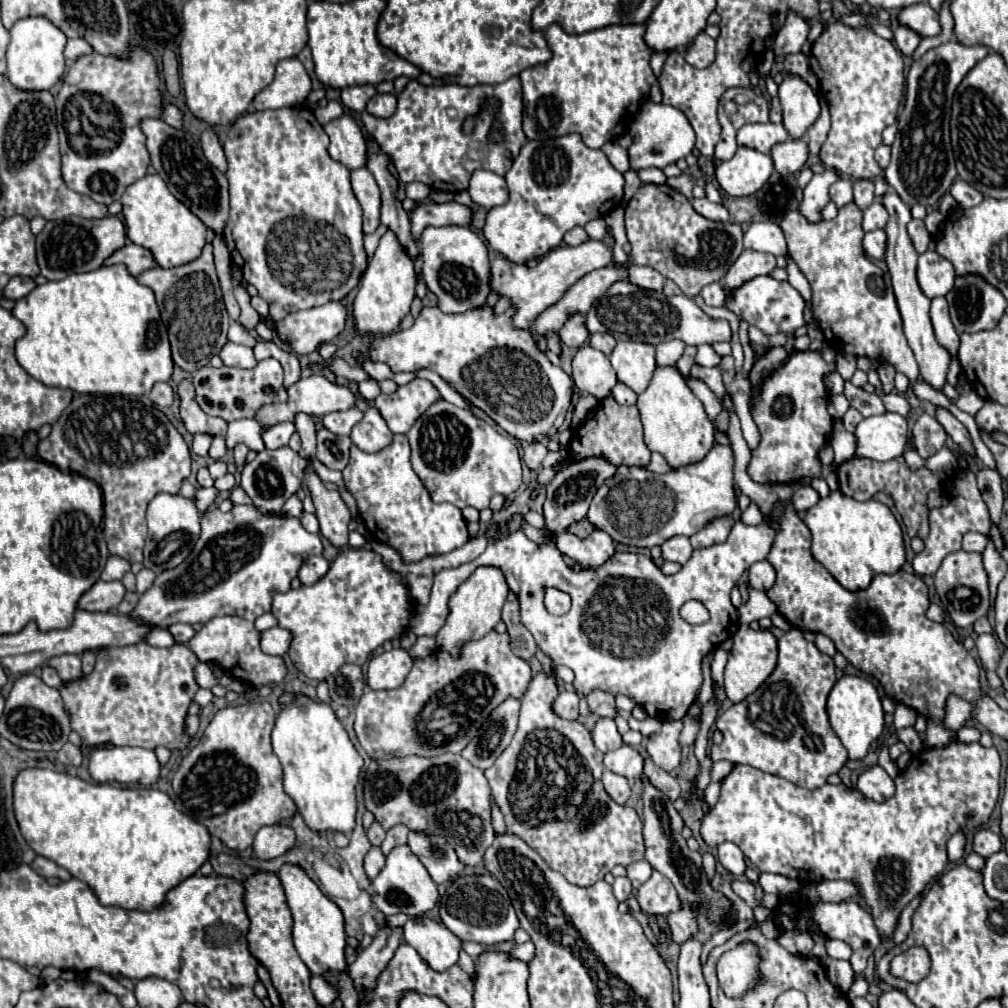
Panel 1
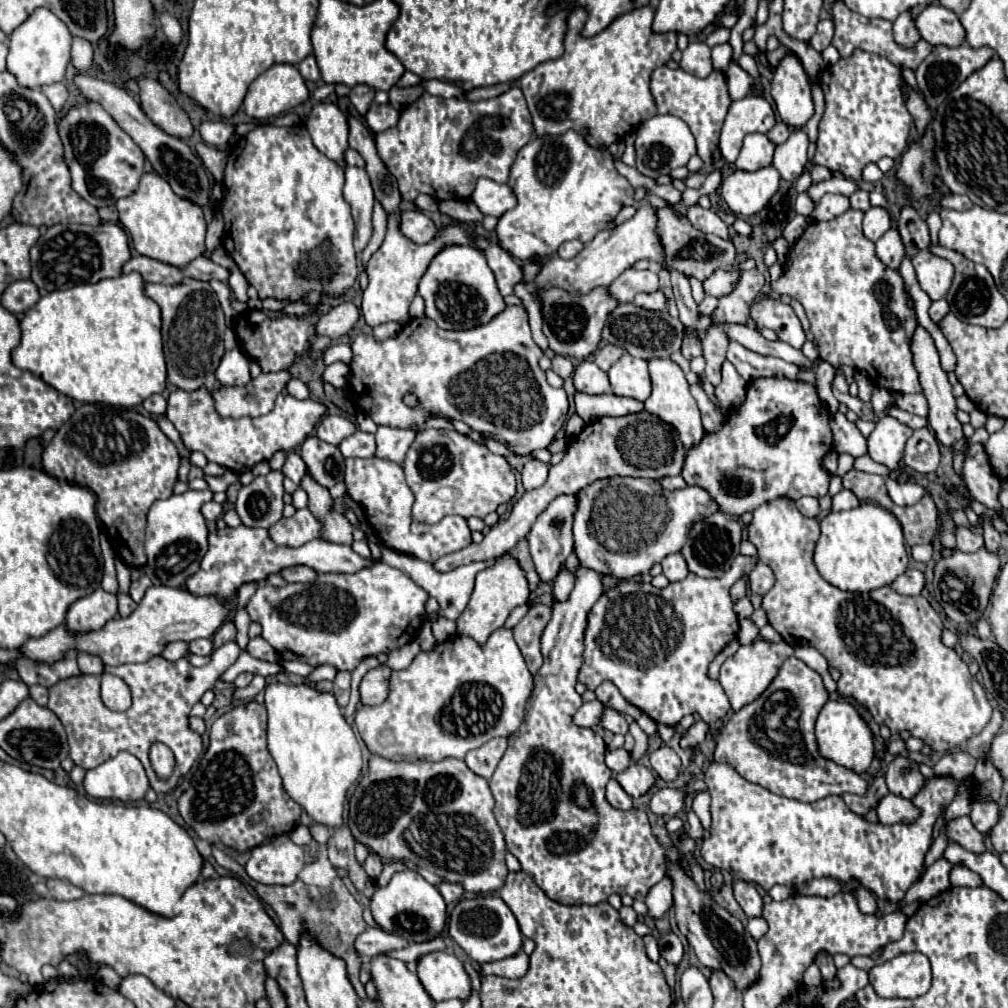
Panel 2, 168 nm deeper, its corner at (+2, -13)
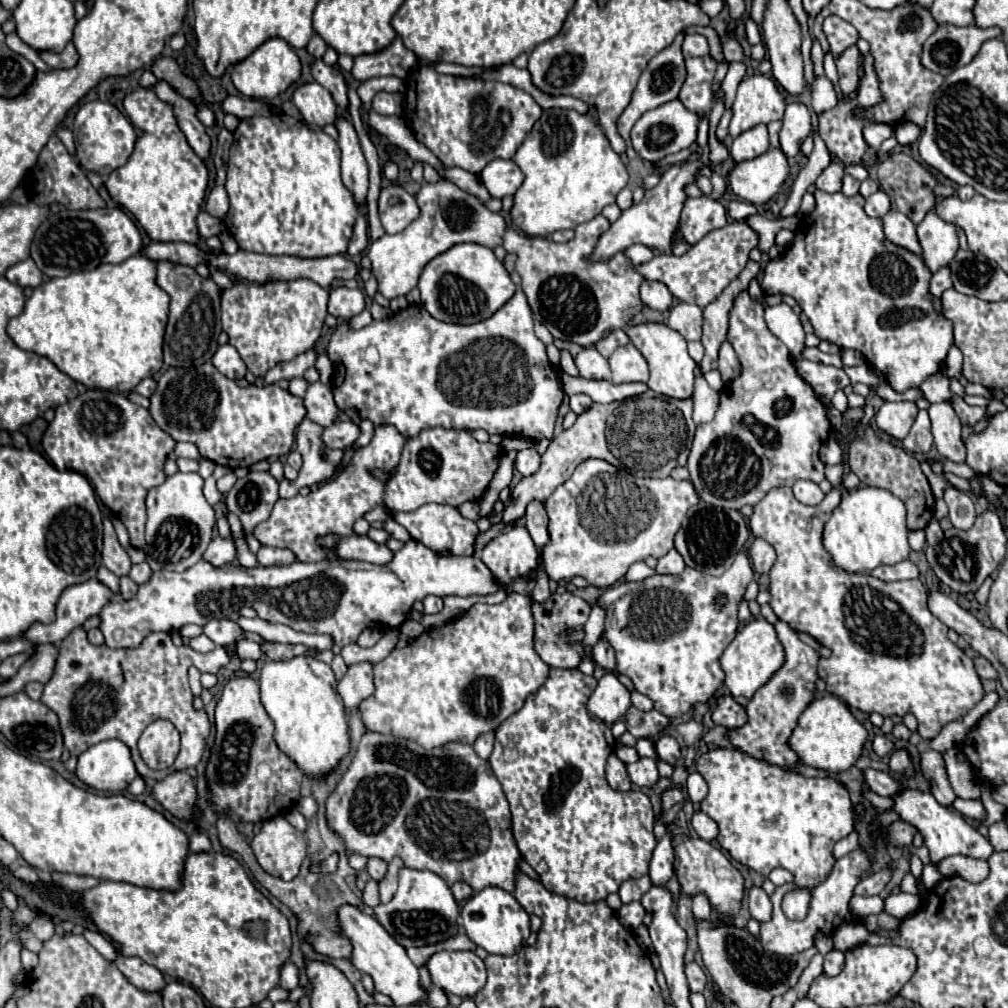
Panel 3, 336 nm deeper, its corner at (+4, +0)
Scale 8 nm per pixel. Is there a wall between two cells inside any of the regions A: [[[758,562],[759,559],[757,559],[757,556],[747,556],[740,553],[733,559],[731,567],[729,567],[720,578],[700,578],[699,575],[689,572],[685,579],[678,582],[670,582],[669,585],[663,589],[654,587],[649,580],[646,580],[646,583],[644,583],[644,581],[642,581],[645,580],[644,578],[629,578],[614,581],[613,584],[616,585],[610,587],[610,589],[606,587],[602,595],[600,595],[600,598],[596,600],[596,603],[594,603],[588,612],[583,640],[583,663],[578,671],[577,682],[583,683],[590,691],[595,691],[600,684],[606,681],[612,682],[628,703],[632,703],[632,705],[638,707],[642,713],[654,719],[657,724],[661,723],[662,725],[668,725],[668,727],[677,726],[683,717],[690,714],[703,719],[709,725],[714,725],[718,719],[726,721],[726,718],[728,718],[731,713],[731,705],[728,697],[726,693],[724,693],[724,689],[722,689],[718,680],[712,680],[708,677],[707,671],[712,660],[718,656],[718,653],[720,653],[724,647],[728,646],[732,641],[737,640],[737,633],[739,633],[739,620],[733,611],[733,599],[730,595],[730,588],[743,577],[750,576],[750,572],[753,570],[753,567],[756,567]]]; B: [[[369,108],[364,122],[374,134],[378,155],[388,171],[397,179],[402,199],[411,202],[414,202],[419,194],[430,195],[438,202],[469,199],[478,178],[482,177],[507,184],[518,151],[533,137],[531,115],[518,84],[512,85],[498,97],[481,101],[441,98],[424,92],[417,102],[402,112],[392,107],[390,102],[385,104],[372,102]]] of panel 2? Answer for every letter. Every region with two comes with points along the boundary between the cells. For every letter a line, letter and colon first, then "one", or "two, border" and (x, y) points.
A: one
B: two, border (400, 112), (396, 124), (374, 135)

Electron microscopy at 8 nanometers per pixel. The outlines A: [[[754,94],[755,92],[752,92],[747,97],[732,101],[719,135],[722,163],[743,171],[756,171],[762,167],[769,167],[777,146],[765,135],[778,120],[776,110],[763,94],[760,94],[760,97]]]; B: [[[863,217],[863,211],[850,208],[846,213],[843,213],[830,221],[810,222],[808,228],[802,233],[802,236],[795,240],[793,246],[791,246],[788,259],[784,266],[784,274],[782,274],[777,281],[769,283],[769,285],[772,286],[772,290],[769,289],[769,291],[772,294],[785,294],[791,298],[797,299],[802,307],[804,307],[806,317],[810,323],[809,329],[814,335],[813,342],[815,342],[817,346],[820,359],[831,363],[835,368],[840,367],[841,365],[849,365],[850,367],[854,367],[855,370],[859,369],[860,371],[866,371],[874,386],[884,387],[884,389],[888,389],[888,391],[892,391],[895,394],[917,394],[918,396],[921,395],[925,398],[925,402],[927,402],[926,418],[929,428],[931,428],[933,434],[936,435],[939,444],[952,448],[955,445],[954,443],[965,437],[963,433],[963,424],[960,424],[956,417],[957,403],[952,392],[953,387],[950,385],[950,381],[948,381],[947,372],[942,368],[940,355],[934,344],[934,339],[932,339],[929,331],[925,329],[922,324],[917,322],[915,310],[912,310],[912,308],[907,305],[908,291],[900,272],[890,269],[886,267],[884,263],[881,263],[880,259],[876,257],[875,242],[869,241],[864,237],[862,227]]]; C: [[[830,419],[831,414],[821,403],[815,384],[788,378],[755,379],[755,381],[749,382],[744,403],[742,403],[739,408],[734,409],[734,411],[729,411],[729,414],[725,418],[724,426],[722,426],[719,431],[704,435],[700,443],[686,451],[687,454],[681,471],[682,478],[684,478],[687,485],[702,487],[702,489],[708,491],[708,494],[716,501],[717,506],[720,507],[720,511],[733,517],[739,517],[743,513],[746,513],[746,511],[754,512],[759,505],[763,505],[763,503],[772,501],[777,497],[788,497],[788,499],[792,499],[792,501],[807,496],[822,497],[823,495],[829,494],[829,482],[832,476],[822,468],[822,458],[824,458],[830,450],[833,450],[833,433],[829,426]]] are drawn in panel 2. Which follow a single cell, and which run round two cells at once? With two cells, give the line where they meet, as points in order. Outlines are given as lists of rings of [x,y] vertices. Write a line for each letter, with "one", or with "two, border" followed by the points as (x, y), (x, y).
A: two, border (764, 134), (761, 132), (749, 133), (742, 140), (739, 153), (732, 163), (733, 165)
B: two, border (918, 323), (910, 337), (909, 348), (912, 364), (921, 387), (921, 394)
C: one

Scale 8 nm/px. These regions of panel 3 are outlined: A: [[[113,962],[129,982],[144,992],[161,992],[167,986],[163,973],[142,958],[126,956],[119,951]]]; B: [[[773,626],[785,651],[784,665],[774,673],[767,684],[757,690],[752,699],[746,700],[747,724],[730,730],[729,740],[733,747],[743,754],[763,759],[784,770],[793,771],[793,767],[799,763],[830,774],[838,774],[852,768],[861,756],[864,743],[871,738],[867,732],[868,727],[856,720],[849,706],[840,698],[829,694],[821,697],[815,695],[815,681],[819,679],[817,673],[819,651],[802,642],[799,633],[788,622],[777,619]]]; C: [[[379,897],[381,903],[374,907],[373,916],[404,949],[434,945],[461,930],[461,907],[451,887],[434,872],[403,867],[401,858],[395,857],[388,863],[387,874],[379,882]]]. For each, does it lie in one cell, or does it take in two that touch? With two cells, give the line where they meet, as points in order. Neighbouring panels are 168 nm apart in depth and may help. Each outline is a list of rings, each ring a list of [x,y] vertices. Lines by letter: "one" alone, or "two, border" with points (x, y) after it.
A: one
B: two, border (816, 696), (801, 712), (788, 738), (787, 745), (799, 762)
C: two, border (402, 866), (398, 872), (398, 884), (393, 895), (389, 901), (381, 903)

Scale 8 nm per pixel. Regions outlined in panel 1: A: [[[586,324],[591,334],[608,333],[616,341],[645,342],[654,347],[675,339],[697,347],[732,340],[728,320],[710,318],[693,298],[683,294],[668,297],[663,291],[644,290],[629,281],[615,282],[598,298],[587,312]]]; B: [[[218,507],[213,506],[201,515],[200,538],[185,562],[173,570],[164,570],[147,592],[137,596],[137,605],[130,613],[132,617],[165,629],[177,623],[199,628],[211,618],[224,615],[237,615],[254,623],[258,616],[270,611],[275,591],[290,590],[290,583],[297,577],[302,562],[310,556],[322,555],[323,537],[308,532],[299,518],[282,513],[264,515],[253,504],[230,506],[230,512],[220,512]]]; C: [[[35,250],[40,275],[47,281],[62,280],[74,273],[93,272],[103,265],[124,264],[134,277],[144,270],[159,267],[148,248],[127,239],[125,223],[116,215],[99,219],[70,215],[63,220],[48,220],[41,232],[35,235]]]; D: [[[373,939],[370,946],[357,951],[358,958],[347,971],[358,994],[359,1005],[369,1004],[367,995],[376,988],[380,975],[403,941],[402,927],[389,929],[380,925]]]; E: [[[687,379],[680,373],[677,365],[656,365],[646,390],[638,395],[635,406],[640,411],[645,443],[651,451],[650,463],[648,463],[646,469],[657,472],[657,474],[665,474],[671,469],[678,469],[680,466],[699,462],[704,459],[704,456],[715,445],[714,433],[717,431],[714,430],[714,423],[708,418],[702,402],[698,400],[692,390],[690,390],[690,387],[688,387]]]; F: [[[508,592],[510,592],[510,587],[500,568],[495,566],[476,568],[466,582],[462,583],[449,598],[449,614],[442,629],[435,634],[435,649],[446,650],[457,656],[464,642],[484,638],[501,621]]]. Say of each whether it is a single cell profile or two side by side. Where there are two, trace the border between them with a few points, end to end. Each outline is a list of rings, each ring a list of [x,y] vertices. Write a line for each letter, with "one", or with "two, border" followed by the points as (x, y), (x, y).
A: one
B: one
C: two, border (128, 240), (116, 249), (103, 262), (104, 264)
D: one
E: two, border (651, 451), (657, 451), (671, 468)
F: one

